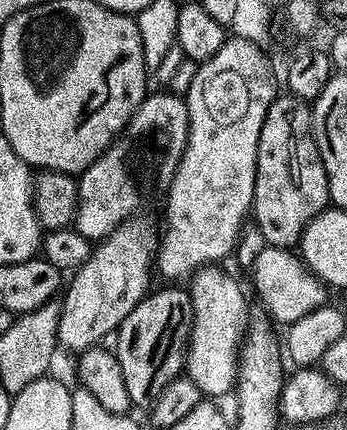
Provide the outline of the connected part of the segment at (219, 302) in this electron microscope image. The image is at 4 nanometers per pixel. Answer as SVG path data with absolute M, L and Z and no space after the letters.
M221 264L203 265L188 281L188 292L192 299L194 322L190 332L190 341L186 345L185 376L200 387L203 398L219 399L225 393L233 394L238 383L238 351L242 347L242 339L246 336L248 316L246 317L246 293L242 285L230 273L222 270Z

